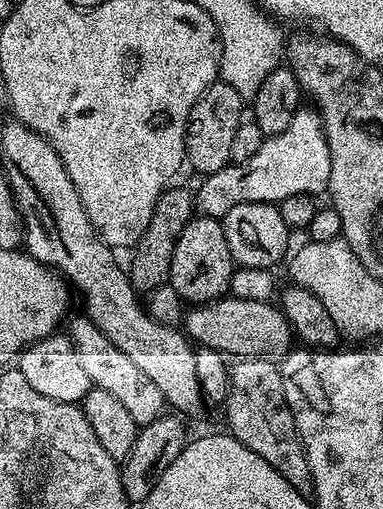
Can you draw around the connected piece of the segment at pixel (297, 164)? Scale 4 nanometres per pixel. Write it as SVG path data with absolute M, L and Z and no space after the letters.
M299 107L298 112L292 114L292 122L288 122L288 130L265 137L260 150L256 150L248 162L231 162L221 173L222 198L226 202L277 202L288 198L288 194L325 193L330 182L330 151L321 116L313 107Z

